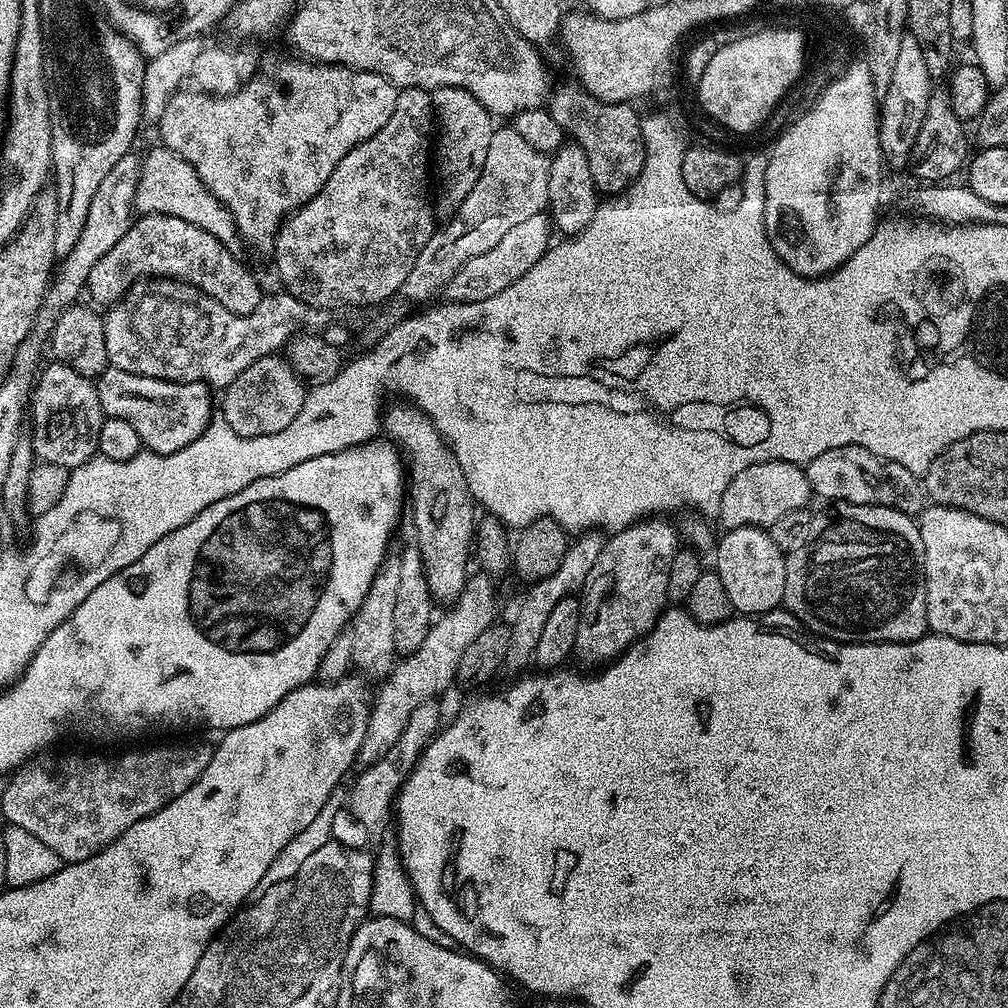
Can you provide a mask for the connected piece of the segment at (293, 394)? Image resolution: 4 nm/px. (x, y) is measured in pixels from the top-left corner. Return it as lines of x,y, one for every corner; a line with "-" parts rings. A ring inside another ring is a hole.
276,354
263,356
261,360
242,370
236,381
223,389
222,419
230,426
230,430
234,430
234,434
239,436
278,434
278,430
286,430
286,426
294,422
298,410
302,410
305,395
305,385
287,359

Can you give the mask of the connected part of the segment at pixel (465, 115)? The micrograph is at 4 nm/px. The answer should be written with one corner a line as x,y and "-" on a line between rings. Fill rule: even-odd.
446,86
433,88
432,107
434,120
438,125
438,148
440,153
435,153
434,168
440,171
440,197
435,197
434,211
437,217
450,218
462,206
466,194
474,190
474,182
482,174
482,166
486,166
486,154
490,151
490,140
494,131
494,117
487,112
470,94
461,88

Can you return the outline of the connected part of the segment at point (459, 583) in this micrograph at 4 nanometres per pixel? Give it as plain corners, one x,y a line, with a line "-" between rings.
411,402
392,404
383,409
382,432
391,443
395,444
406,465
406,488
410,493
410,512
412,524
416,527
415,547
420,549
422,562
426,570
426,582
432,591
433,601
451,602
462,594
464,584
468,581
470,569
468,559
474,556
474,537
478,532
478,505
473,500
466,486
466,477
462,475
462,466
454,458
452,446
436,428
436,423
426,413

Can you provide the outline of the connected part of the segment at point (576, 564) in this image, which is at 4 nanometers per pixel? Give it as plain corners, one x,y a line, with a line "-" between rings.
589,530
579,533
569,543
566,554
562,562
558,562
558,570
550,574
544,580
537,580
531,585
532,588
520,600
520,605
516,608
516,617
510,620
512,629
512,644
504,655
505,665
510,669
524,668
529,663
533,663
538,646
538,638
542,634
546,621
550,619
550,613
554,611
554,606
562,602
562,598
577,595
583,589
586,578
590,578
590,570
594,570
594,562
598,562
598,554
602,554
604,549
605,533
600,530

